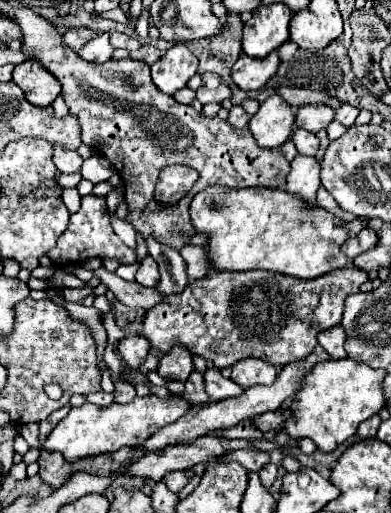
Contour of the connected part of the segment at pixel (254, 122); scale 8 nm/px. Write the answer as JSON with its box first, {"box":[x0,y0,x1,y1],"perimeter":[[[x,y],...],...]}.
{"box":[249,94,295,148],"perimeter":[[[277,94],[269,96],[251,118],[249,128],[261,148],[279,148],[293,132],[295,112]]]}

